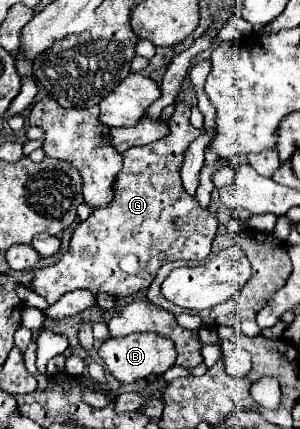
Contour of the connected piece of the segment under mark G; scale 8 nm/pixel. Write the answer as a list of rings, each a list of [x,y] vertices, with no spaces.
[[[179,102],[175,106],[173,116],[169,118],[169,136],[157,142],[151,142],[147,146],[135,146],[123,152],[123,168],[117,174],[115,180],[115,198],[113,204],[97,208],[91,212],[91,216],[81,222],[71,238],[69,252],[61,256],[59,262],[47,264],[43,268],[35,270],[33,278],[33,290],[43,296],[49,304],[55,304],[65,292],[85,288],[91,290],[93,294],[105,292],[111,296],[131,296],[139,290],[149,288],[153,282],[157,270],[173,260],[203,260],[211,252],[211,242],[217,234],[217,220],[209,210],[199,208],[193,196],[189,196],[183,190],[181,184],[181,164],[183,164],[183,154],[189,146],[191,140],[195,140],[201,130],[193,128],[189,124],[189,112],[191,108],[185,102]]]

